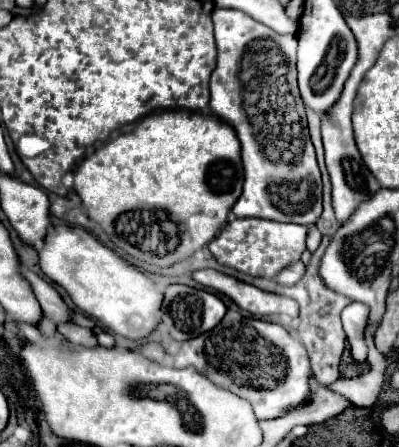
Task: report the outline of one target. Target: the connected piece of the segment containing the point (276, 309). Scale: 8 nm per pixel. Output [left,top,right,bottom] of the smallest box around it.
[192,269,298,317]

